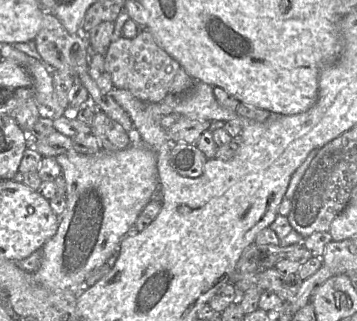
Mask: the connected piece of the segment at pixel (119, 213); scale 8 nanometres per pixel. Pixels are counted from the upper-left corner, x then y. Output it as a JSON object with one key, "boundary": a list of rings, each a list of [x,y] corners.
{"boundary":[[[140,136],[139,140],[134,140],[122,150],[102,149],[93,154],[60,154],[55,159],[66,180],[66,208],[59,216],[55,235],[42,247],[41,263],[34,272],[34,278],[50,290],[67,290],[85,282],[90,272],[108,262],[113,254],[118,254],[121,241],[135,228],[137,218],[146,205],[151,200],[162,202],[162,192],[159,190],[156,154],[142,143]]]}

